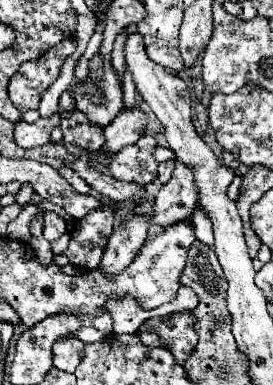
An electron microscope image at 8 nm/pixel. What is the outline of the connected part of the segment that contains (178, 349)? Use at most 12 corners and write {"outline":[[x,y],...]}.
{"outline":[[171,314],[155,328],[179,364],[197,344],[193,316]]}

